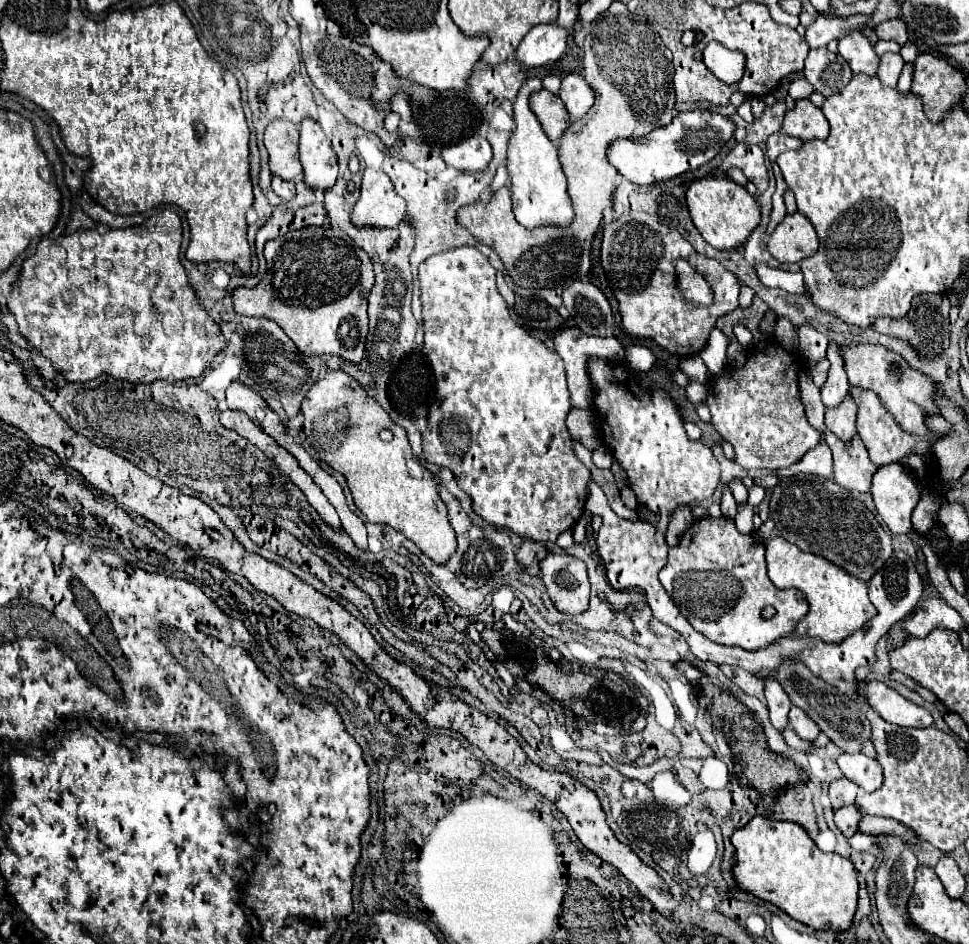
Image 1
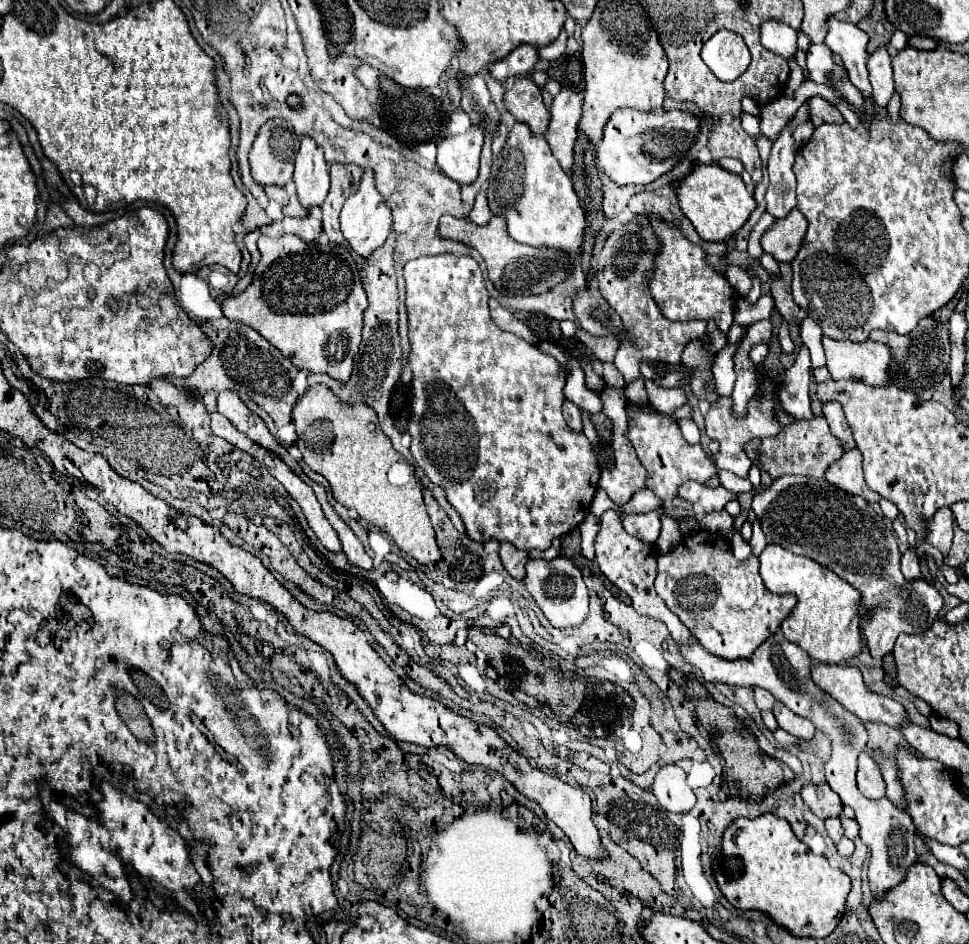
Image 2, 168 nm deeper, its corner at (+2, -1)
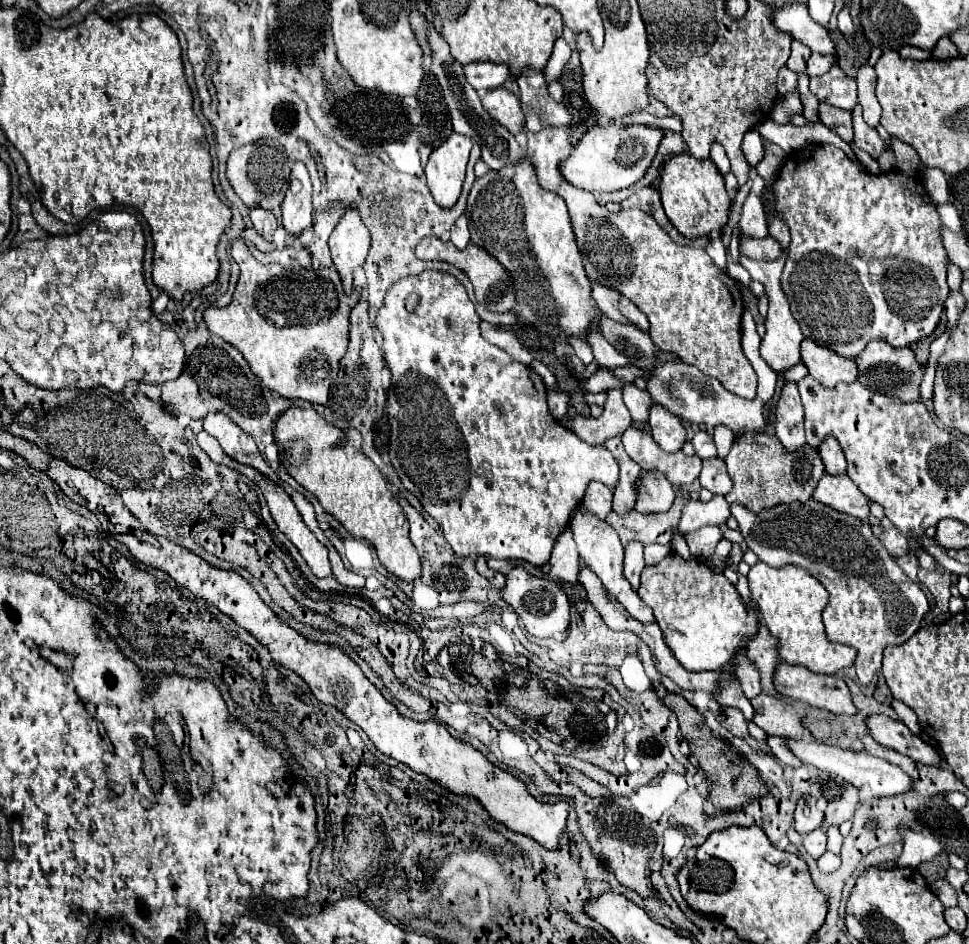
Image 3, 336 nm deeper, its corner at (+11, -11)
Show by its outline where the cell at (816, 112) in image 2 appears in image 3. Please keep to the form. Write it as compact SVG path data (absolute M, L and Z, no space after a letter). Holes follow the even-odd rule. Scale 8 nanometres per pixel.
M825 102L819 104L819 116L821 122L831 128L833 132L837 132L845 142L853 142L853 124L851 124L851 112L849 110L841 110L837 106L829 106Z

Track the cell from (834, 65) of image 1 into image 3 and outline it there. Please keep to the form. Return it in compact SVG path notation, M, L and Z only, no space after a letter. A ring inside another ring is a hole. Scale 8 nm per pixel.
M811 54L807 60L807 74L809 76L821 76L831 70L835 62L833 54Z

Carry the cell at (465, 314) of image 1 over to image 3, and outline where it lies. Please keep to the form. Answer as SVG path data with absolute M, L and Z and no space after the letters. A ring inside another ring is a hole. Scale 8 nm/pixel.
M425 270L419 276L409 276L409 278L395 282L391 286L391 290L387 292L385 304L379 310L375 324L377 324L377 332L383 336L383 344L381 344L383 360L385 360L387 368L391 370L391 386L387 392L387 416L389 416L389 426L391 426L391 436L389 436L391 464L393 464L401 484L411 494L415 494L419 498L423 510L439 524L447 542L451 544L451 548L457 554L461 554L461 556L487 556L489 554L493 558L501 558L501 560L523 560L531 566L541 568L549 562L555 538L567 528L571 512L583 500L587 484L591 480L597 480L597 482L603 482L605 486L617 486L619 466L617 466L617 460L613 458L613 454L605 446L591 446L591 444L583 442L575 432L571 432L569 428L559 424L549 414L547 400L545 400L547 388L545 388L543 380L539 378L539 374L535 374L531 370L531 366L525 366L525 364L513 360L507 352L489 344L485 338L481 338L479 322L481 320L475 312L473 302L467 296L463 284L451 274ZM411 292L417 292L421 296L421 302L417 304L417 308L413 312L407 312L405 300Z

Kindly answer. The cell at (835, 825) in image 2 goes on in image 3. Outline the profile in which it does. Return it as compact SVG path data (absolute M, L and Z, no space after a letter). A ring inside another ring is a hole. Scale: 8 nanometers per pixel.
M813 830L813 832L803 836L803 846L811 858L819 858L825 852L827 836L821 830Z

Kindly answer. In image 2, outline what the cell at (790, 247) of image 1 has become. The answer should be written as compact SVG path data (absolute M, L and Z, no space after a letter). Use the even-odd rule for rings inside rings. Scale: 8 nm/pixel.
M794 208L794 212L790 212L788 216L776 220L760 242L764 252L772 254L778 262L792 262L802 246L806 230L808 220Z

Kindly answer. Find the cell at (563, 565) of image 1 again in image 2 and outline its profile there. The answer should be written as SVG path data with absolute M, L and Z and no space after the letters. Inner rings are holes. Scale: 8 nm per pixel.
M558 556L554 560L542 560L542 558L528 560L524 584L552 626L556 628L578 626L588 616L588 602L590 602L588 588L582 580L582 572L570 558Z

